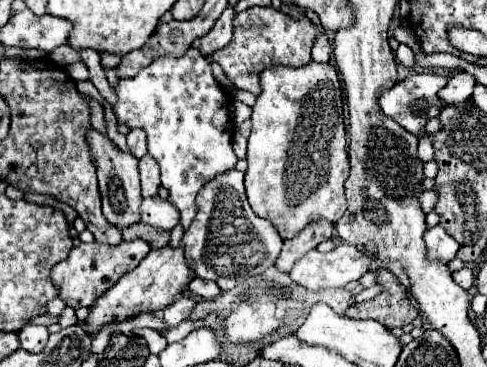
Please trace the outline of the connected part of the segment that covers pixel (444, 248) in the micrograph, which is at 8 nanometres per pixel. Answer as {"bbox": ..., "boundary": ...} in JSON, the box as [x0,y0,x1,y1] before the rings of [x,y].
{"bbox":[424,225,460,263],"boundary":[[[442,225],[428,229],[424,233],[424,243],[426,243],[426,251],[428,251],[430,261],[450,263],[460,249],[460,245],[442,229]]]}

